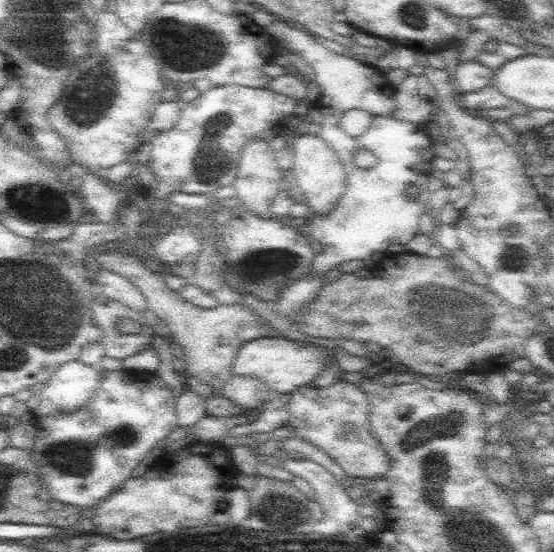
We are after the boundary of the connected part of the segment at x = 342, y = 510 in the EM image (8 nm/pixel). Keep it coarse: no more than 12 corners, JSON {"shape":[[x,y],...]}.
{"shape":[[293,459],[285,470],[314,489],[323,510],[315,534],[359,528],[361,506],[327,468]]}

